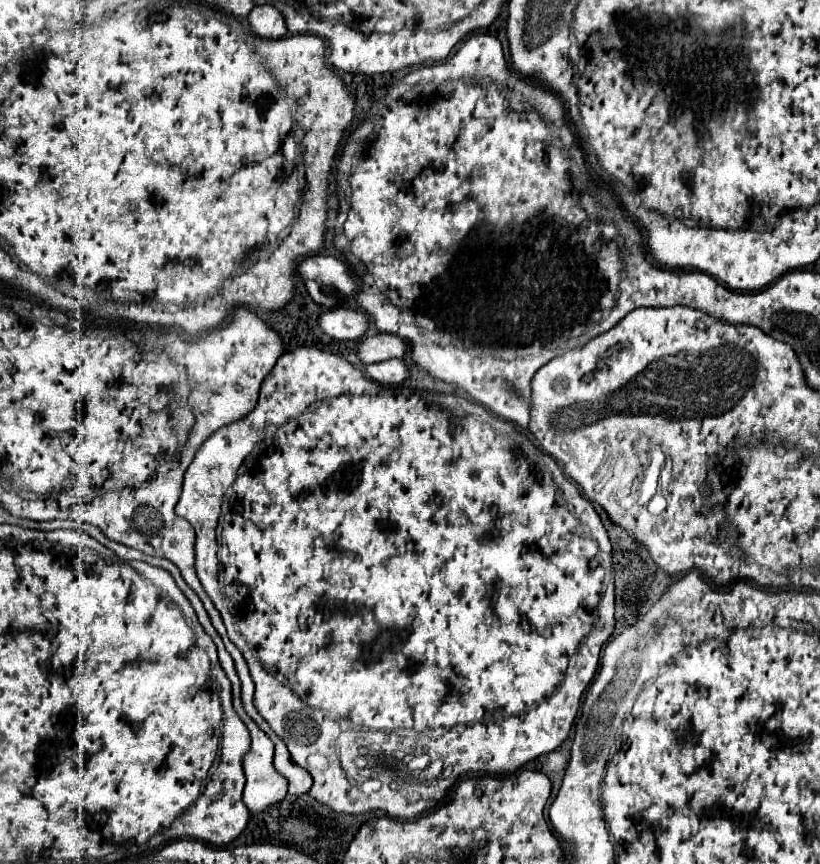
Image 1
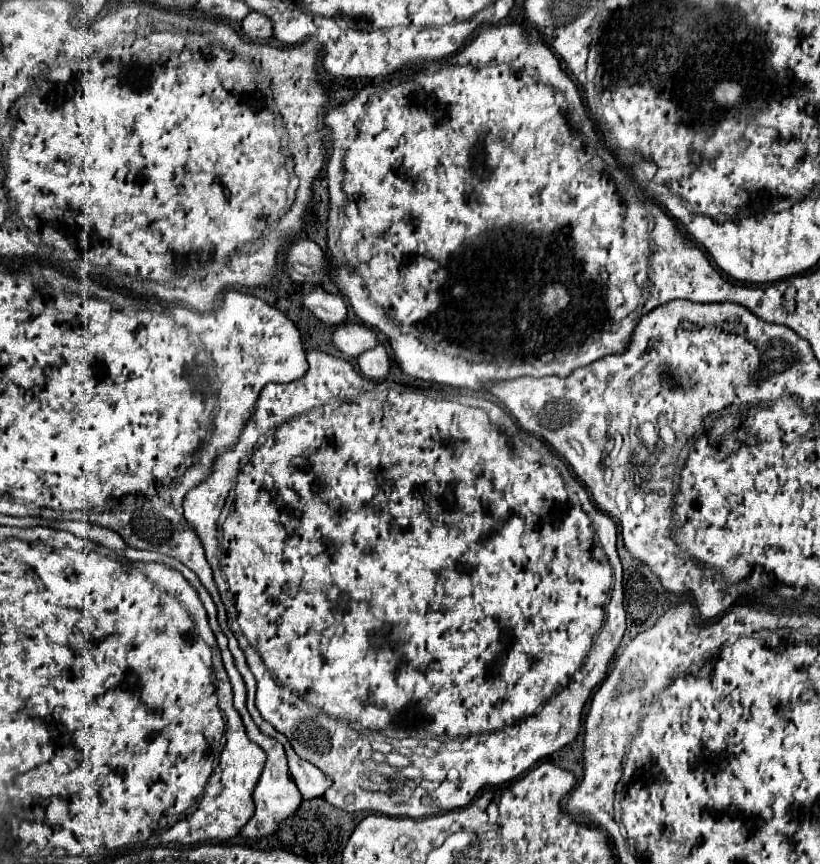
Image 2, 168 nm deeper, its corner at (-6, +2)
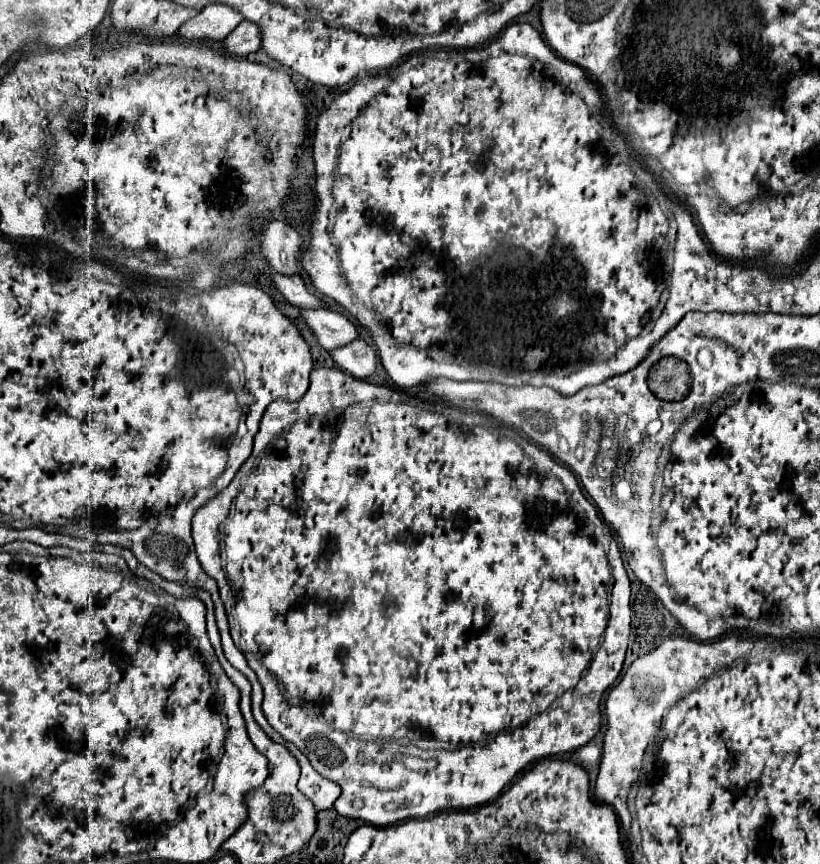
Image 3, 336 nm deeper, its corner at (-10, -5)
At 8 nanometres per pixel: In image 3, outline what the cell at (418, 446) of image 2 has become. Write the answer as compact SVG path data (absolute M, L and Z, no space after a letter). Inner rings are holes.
M317 368L317 370L311 372L311 386L309 386L307 394L305 394L299 402L275 400L275 402L271 402L271 404L267 406L265 416L261 418L261 428L259 428L259 432L255 434L253 454L249 456L249 460L241 466L241 470L237 472L237 476L233 478L233 482L225 488L225 492L221 492L215 500L211 500L211 506L205 504L205 506L199 508L197 514L193 516L193 540L195 540L197 556L199 556L199 562L201 562L203 570L205 570L211 578L215 578L217 584L219 584L219 594L221 594L221 600L223 600L223 606L225 606L225 612L227 612L227 620L229 620L229 626L231 626L231 634L235 636L235 640L237 640L237 644L239 644L237 634L239 634L239 626L241 626L241 636L243 636L245 642L247 642L247 650L249 650L249 652L255 652L255 656L259 656L259 660L255 660L253 654L249 654L245 648L241 648L243 654L245 654L245 658L247 658L247 662L249 662L249 666L255 670L255 674L257 674L259 680L261 680L261 686L263 686L263 692L265 692L265 698L263 698L263 712L265 712L267 722L269 722L285 740L293 742L293 744L309 758L311 766L313 766L321 776L325 776L325 778L337 782L337 784L343 788L343 794L341 794L339 800L335 802L335 810L337 810L339 814L349 816L349 818L359 818L359 820L371 822L373 826L379 826L379 828L389 826L389 824L395 824L395 822L401 822L401 820L405 820L405 818L425 818L425 816L431 816L431 814L441 812L441 810L467 810L467 808L473 808L473 806L481 806L481 804L485 804L485 802L489 802L489 800L495 800L495 798L503 792L503 788L505 788L523 768L527 768L529 764L533 764L533 762L537 762L537 760L543 760L543 758L549 758L549 756L561 756L561 754L565 754L565 752L577 750L579 746L587 744L587 742L599 732L599 728L601 728L601 698L603 698L603 694L613 686L613 682L617 680L617 676L619 676L619 672L621 672L621 668L623 668L623 660L625 660L625 652L627 652L627 642L629 642L631 634L631 582L629 578L627 578L627 572L624 568L621 554L619 554L619 546L617 546L618 541L610 527L600 518L598 511L591 506L591 502L587 502L587 498L581 494L573 472L568 470L565 465L555 460L549 452L545 452L543 448L530 441L521 430L515 430L515 428L511 428L511 426L505 426L503 422L495 420L504 428L503 430L508 430L508 428L512 430L513 433L509 433L509 435L505 436L505 434L501 432L501 428L497 428L497 424L493 424L493 420L487 420L487 414L484 414L486 416L477 416L475 410L465 410L465 408L459 408L459 406L457 406L457 408L458 409L455 409L446 404L439 405L437 403L434 404L429 401L423 401L416 396L407 395L404 392L384 385L353 378L353 376L349 376L349 374L345 374L343 370L337 370L337 368ZM275 436L279 436L277 442L273 444L273 448L271 448L269 452L263 454L263 448L265 448L271 440L275 440ZM535 500L537 500L537 516L529 514L529 504L531 504L533 510L535 510ZM286 692L287 696L291 698L291 702L309 702L308 704L300 705L306 705L314 716L309 716L301 706L289 704L285 695Z

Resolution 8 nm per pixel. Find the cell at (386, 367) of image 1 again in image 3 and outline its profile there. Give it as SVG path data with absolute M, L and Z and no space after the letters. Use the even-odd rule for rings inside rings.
M361 338L351 344L345 344L343 348L335 348L335 352L329 354L341 370L349 372L355 378L369 378L377 366L375 350Z

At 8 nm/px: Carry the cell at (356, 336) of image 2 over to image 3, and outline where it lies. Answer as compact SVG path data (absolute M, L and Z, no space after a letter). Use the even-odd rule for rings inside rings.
M299 308L299 312L325 350L341 348L359 336L355 326L331 308Z

